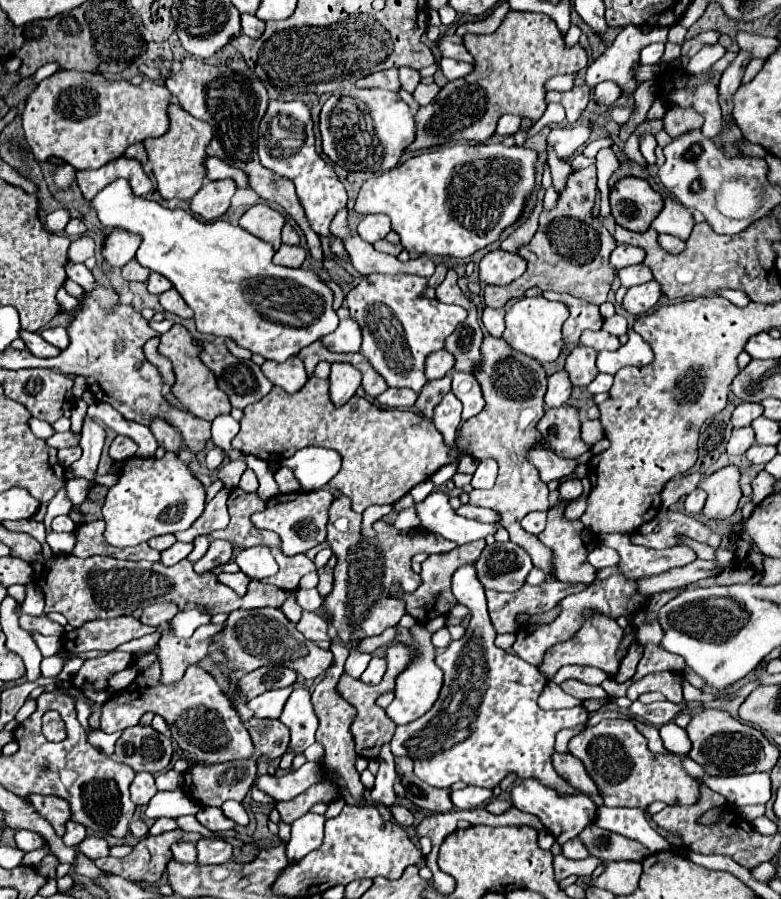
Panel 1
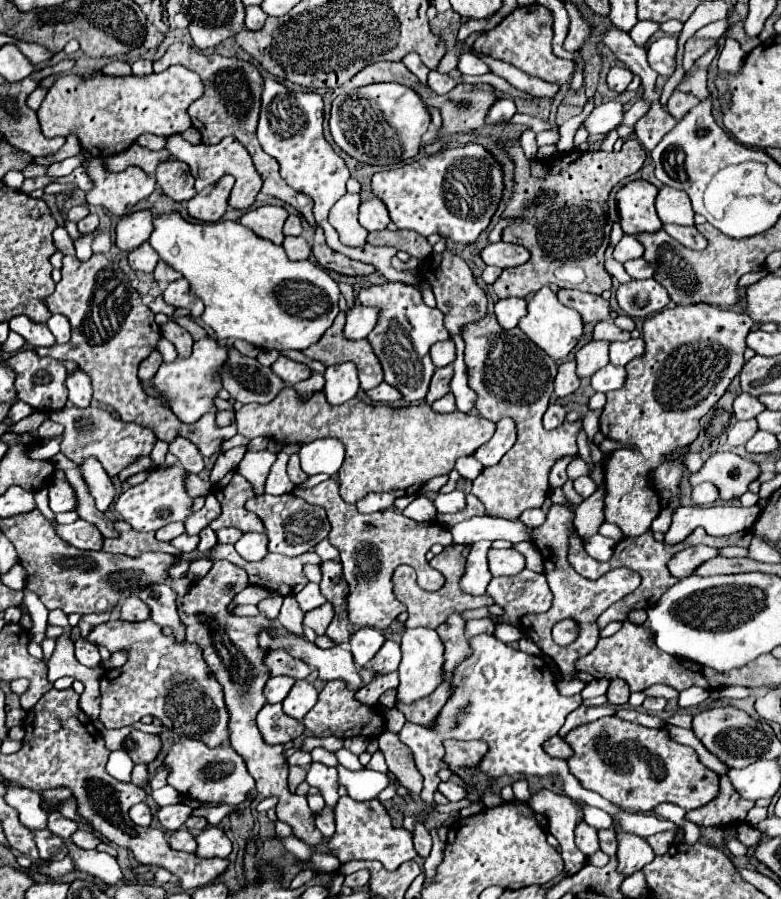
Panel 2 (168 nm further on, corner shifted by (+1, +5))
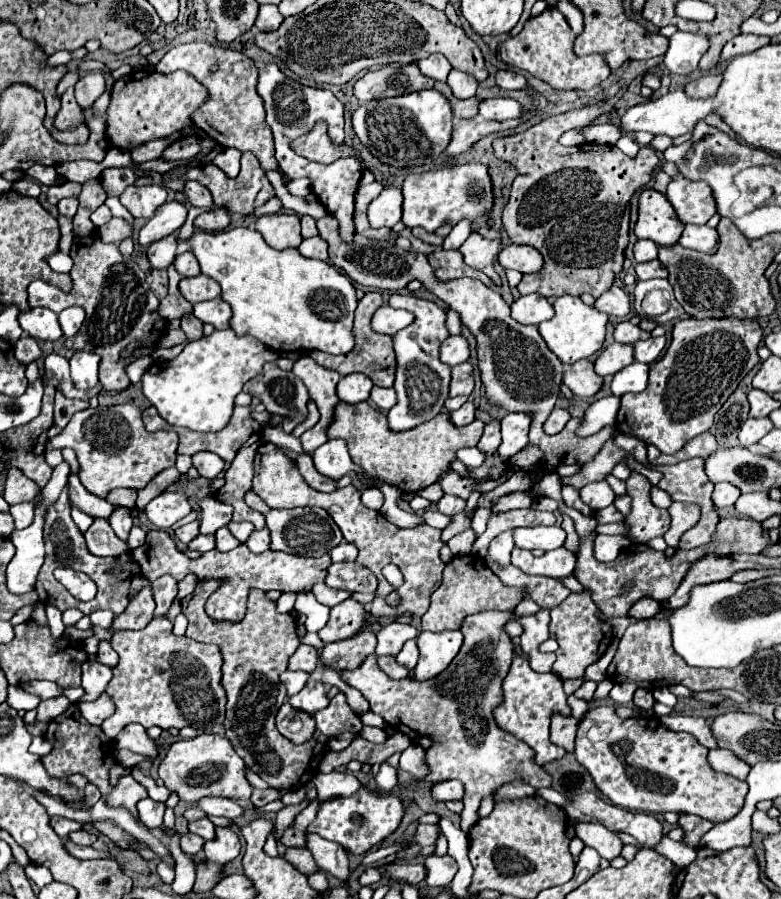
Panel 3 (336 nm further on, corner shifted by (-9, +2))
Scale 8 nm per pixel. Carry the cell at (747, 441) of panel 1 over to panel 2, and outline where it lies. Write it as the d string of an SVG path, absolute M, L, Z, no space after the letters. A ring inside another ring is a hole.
M741 420L741 422L735 422L735 426L729 430L729 438L727 438L727 444L729 446L743 446L757 430L757 420Z

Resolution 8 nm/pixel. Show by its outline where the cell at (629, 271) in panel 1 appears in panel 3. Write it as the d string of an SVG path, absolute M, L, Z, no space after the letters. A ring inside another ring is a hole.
M653 259L651 263L639 263L639 265L635 265L635 273L637 273L637 279L667 277L667 269L657 259Z

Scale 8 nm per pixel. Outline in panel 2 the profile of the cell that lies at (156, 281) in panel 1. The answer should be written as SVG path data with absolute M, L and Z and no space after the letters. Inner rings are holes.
M159 260L153 276L155 276L157 282L173 282L173 280L179 280L181 278L181 274L177 270L173 270L171 266L167 266L163 260Z

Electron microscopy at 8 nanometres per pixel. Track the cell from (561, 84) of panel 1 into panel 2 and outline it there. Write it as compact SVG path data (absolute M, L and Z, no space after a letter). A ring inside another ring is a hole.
M473 49L471 51L476 56L479 56L481 60L489 62L493 74L499 74L501 78L505 78L511 86L515 86L517 90L523 90L523 92L529 92L529 94L539 94L539 96L553 96L559 86L557 84L549 84L537 76L529 76L525 74L523 70L507 64L507 62L501 62L501 60L495 60L495 58L489 58L487 55L477 54Z

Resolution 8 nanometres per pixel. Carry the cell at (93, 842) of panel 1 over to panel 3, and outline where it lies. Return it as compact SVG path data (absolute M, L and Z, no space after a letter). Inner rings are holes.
M81 829L81 831L71 833L71 835L69 835L69 839L71 839L73 843L77 843L77 845L93 845L93 843L97 841L97 835L93 835L93 833L89 833L89 831Z

